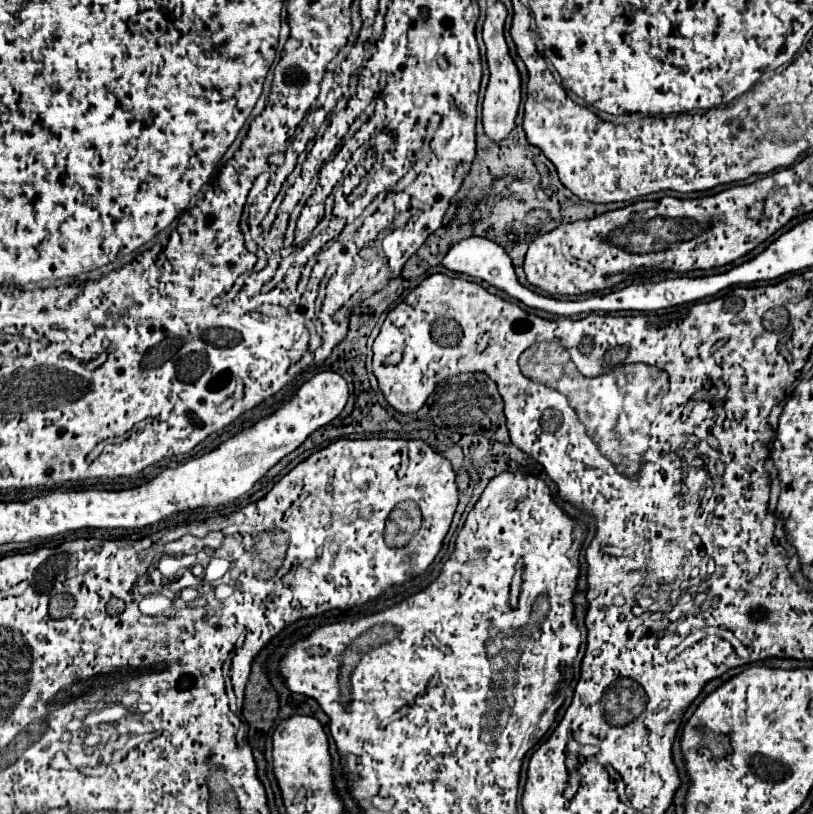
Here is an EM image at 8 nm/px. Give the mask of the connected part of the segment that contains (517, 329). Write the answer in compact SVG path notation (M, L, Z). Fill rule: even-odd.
M436 273L418 283L408 297L386 315L380 335L372 346L372 369L386 401L400 413L418 411L438 381L450 375L462 371L486 373L496 381L504 401L512 443L544 467L546 475L556 481L564 501L592 511L598 529L588 549L608 551L614 559L614 547L618 547L618 543L638 539L638 515L634 515L634 511L646 511L646 495L650 495L654 503L662 503L662 495L666 495L662 487L674 487L674 483L678 483L678 475L674 475L678 467L644 467L642 479L620 475L588 437L576 411L568 405L568 399L556 389L522 375L518 355L538 341L558 341L572 355L582 375L598 377L606 371L602 367L606 351L618 345L638 345L646 323L646 315L612 317L596 313L584 319L542 319L534 313L526 313L516 303L488 293L478 283ZM546 409L558 411L556 425L550 423L548 429L542 425Z

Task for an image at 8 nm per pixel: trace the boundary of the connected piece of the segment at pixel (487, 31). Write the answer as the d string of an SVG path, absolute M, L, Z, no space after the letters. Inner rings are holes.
M500 1L492 3L486 9L484 33L482 33L484 45L486 45L486 61L488 61L488 69L490 69L490 83L486 87L486 95L484 95L484 103L482 103L482 123L484 123L486 135L496 143L500 143L514 129L514 121L516 121L520 97L522 97L520 73L508 53L508 45L504 39L504 21L506 21L506 7Z

